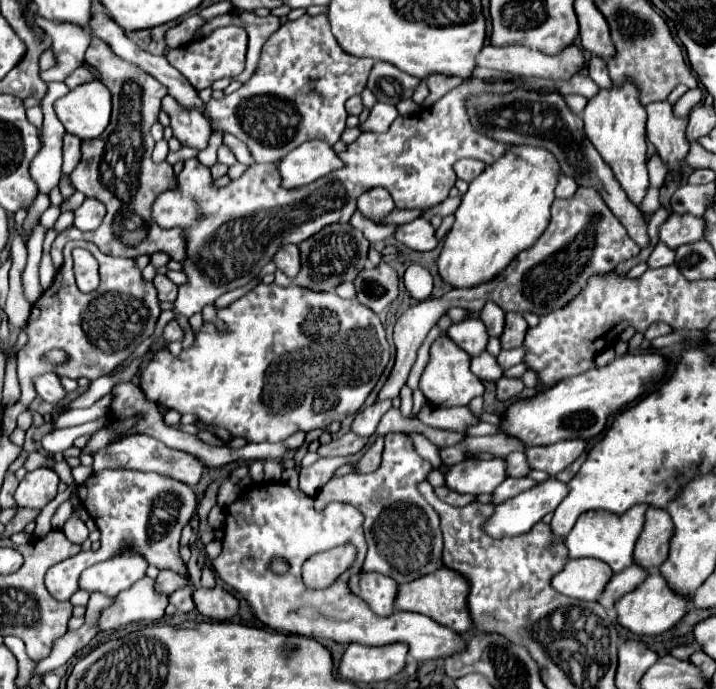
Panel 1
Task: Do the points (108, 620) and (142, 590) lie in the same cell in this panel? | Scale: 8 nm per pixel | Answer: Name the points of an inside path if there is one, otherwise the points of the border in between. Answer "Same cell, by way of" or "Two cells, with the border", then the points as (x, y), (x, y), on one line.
Same cell, by way of (114, 619)

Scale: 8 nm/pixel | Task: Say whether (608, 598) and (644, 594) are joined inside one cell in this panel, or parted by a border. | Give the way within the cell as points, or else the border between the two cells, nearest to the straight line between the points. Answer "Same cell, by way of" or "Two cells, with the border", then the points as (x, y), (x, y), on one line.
Two cells, with the border (613, 611), (615, 601), (618, 601), (623, 595), (639, 587), (650, 575), (650, 572)

